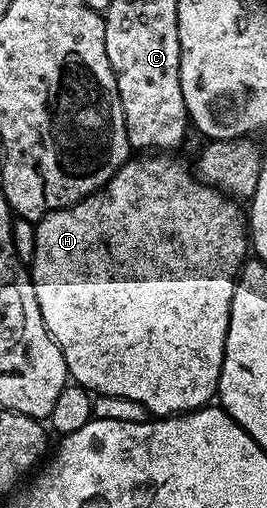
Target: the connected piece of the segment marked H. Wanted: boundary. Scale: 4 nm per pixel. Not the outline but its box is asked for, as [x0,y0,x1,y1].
[31,155,251,418]

